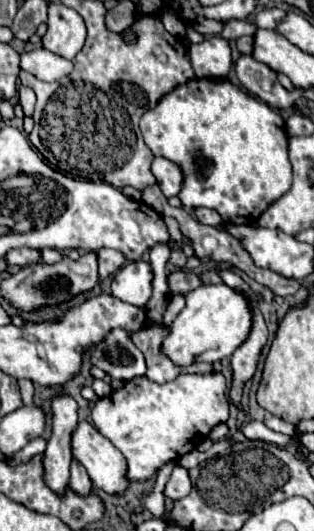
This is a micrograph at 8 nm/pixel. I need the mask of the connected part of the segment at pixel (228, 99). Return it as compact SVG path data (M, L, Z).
M193 78L169 94L141 116L141 132L145 144L155 156L175 162L183 172L183 188L179 198L185 208L213 208L225 224L253 224L263 210L291 188L291 164L287 158L285 122L267 102L251 96L229 80Z

